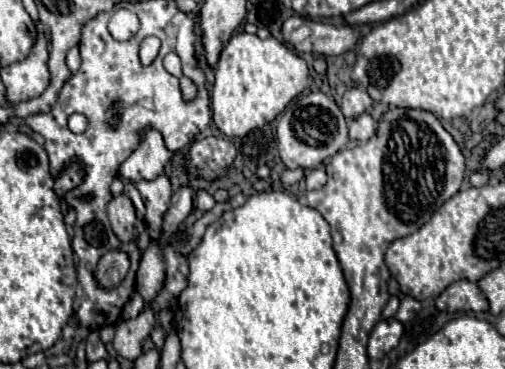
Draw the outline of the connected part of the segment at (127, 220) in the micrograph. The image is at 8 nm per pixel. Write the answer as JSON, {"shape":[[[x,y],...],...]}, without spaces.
{"shape":[[[115,196],[107,204],[107,216],[111,220],[111,228],[121,238],[121,242],[129,242],[135,234],[135,206],[127,196]]]}

